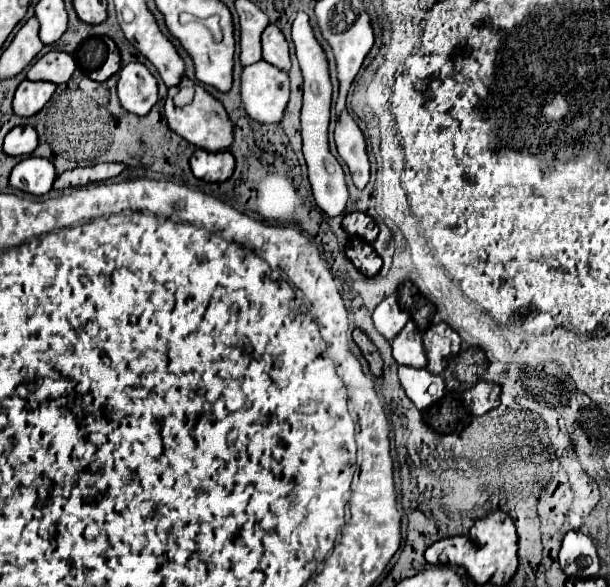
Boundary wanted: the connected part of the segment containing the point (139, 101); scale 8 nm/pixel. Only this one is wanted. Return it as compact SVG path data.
M129 63L119 73L117 93L123 109L135 115L147 115L157 103L157 81L143 63Z

